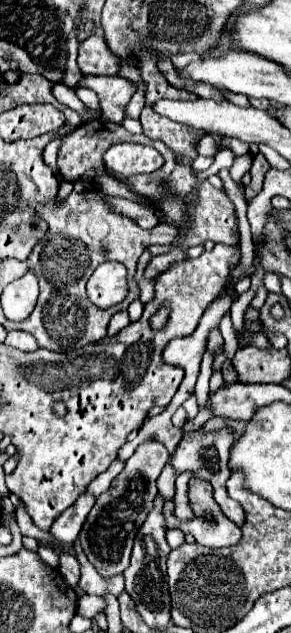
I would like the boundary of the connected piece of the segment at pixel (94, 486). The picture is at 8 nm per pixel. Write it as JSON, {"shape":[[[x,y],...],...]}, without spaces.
{"shape":[[[114,461],[104,473],[100,473],[88,487],[86,487],[86,491],[84,493],[92,493],[96,499],[104,493],[104,491],[108,491],[108,487],[110,487],[110,483],[112,483],[112,479],[122,471],[122,467],[124,467],[124,463],[122,461]]]}

